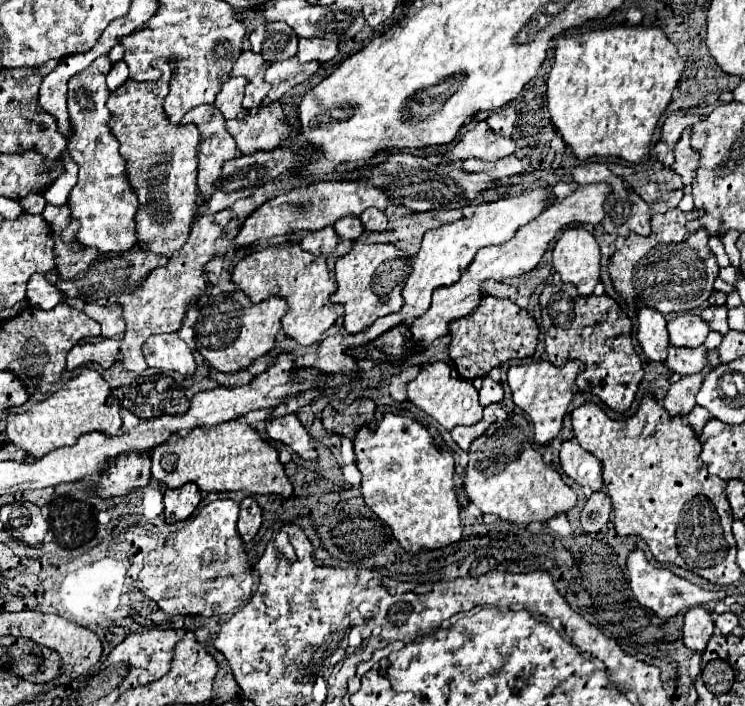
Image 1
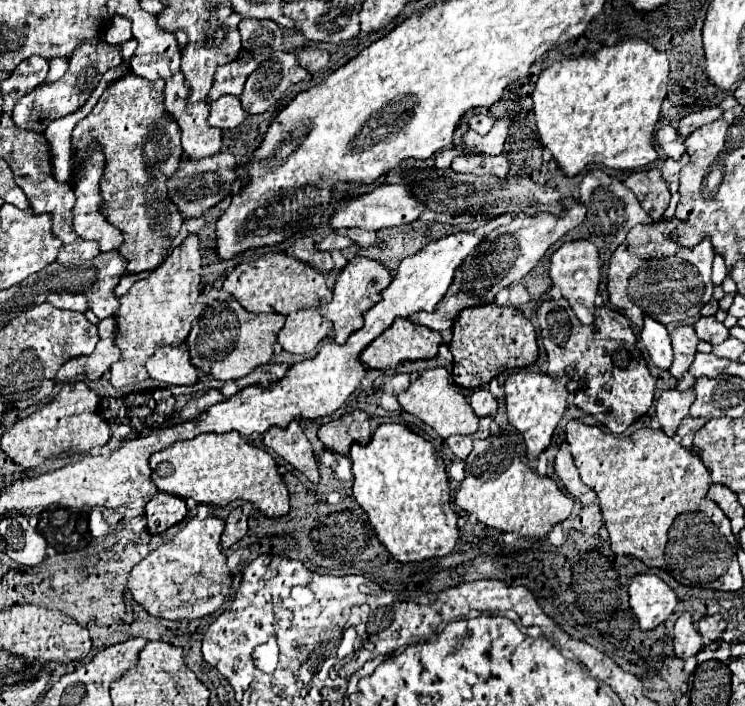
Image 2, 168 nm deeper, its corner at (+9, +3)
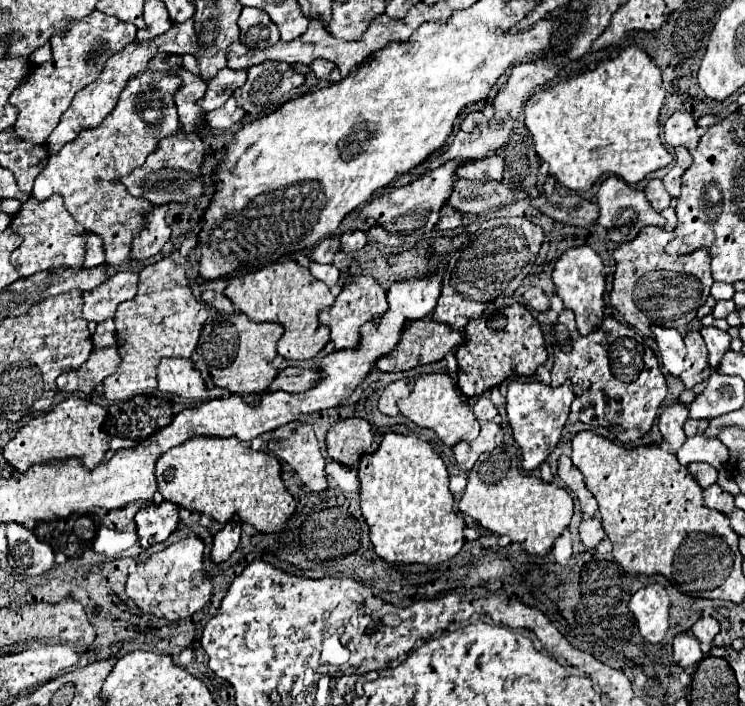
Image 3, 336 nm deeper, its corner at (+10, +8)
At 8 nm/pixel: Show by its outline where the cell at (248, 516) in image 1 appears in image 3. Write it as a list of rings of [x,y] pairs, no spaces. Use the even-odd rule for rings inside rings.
[[[234,517],[234,521],[224,525],[224,529],[214,535],[214,545],[210,551],[212,563],[226,561],[238,547],[238,541],[240,541],[240,521],[238,517]]]

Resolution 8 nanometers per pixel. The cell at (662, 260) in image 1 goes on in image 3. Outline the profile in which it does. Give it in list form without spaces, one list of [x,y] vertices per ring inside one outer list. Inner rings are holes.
[[[646,227],[634,241],[622,243],[614,251],[616,275],[610,303],[620,311],[628,325],[640,329],[644,335],[648,335],[652,325],[676,329],[686,327],[696,317],[698,307],[706,303],[714,283],[710,271],[710,255],[706,249],[698,249],[682,257],[672,257],[664,251],[664,247],[673,238],[672,229]]]

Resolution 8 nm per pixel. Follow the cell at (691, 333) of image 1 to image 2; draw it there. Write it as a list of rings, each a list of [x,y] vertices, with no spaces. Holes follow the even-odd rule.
[[[675,326],[669,332],[669,336],[671,336],[671,344],[673,344],[673,364],[671,364],[669,372],[679,380],[681,374],[693,362],[699,338],[697,338],[693,326]]]

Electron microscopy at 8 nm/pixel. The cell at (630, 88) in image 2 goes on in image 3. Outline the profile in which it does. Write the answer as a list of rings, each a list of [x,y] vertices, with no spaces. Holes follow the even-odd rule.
[[[626,47],[616,59],[598,63],[594,71],[574,75],[552,89],[536,91],[524,107],[524,123],[534,139],[534,151],[540,161],[548,163],[550,175],[572,191],[590,191],[592,185],[602,179],[616,175],[622,181],[636,185],[648,173],[668,167],[674,159],[660,141],[660,109],[664,105],[666,89],[662,85],[660,69],[654,61],[638,47]]]

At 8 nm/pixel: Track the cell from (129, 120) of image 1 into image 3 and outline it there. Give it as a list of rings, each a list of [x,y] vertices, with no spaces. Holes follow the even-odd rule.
[[[144,71],[138,77],[132,77],[128,81],[126,89],[122,91],[116,109],[102,121],[102,125],[98,129],[84,129],[78,135],[78,139],[64,145],[60,153],[56,153],[48,159],[46,167],[40,171],[40,175],[34,181],[34,187],[32,187],[34,199],[42,201],[42,199],[50,197],[52,193],[60,193],[64,197],[66,209],[76,219],[76,223],[80,223],[84,229],[98,233],[102,237],[106,265],[110,265],[110,267],[130,265],[132,239],[138,237],[138,233],[142,231],[142,225],[146,221],[144,213],[150,213],[150,209],[152,209],[150,201],[132,197],[120,183],[114,183],[114,181],[118,177],[132,173],[138,165],[142,165],[146,161],[146,157],[156,149],[156,145],[162,137],[174,135],[180,129],[180,119],[178,119],[176,105],[174,105],[174,93],[180,89],[180,85],[182,85],[182,79],[170,71]]]

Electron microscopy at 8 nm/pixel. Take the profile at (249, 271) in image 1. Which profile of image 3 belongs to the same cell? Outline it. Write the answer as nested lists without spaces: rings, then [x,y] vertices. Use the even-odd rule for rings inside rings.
[[[294,261],[268,265],[254,273],[244,273],[242,279],[240,275],[236,275],[228,281],[224,293],[244,315],[248,315],[250,321],[280,323],[284,327],[284,335],[278,341],[278,353],[284,359],[312,359],[330,341],[330,329],[318,323],[318,313],[330,307],[334,303],[334,297],[322,281],[316,281],[306,267]]]

